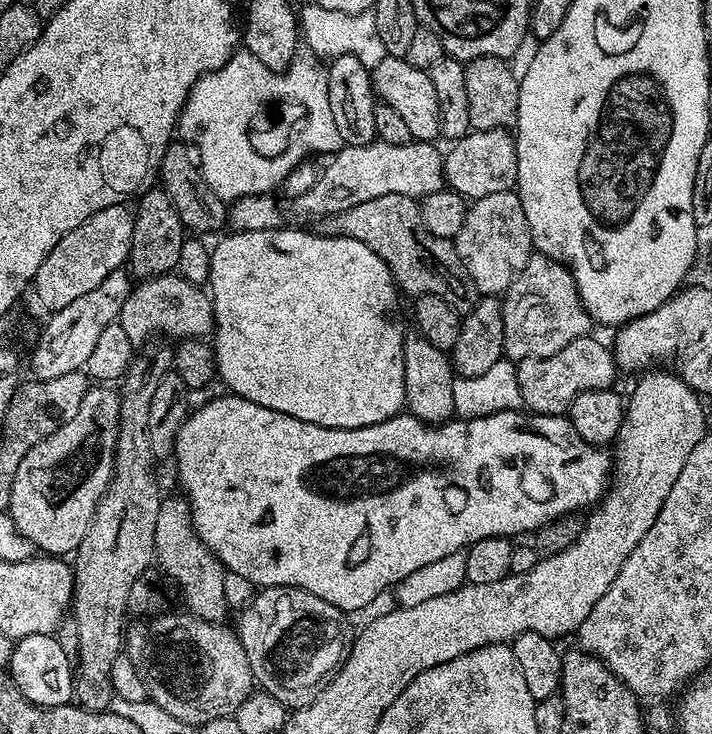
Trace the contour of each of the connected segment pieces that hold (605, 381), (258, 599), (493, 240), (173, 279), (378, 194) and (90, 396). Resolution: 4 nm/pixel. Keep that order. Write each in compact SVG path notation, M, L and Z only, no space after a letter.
M589 334L574 338L570 346L562 346L558 354L550 354L550 358L545 360L522 360L516 364L521 402L527 411L537 416L562 416L567 413L574 398L578 398L578 394L615 385L618 369L611 347L594 337Z
M260 588L251 602L239 609L238 616L240 621L234 624L234 631L242 642L242 650L246 650L246 662L250 662L253 681L287 710L307 708L314 702L325 681L344 663L354 639L354 628L348 625L346 613L305 588Z
M519 191L486 194L486 198L471 201L466 222L454 241L458 258L470 274L474 286L485 296L499 297L507 292L514 278L534 255L532 235L522 210Z
M179 274L141 279L133 287L126 302L122 302L118 323L122 330L126 330L134 346L143 346L153 338L167 338L172 342L208 338L213 335L216 326L211 295L201 285L186 282L186 278Z
M375 139L366 146L341 147L321 170L316 184L310 185L301 196L293 198L292 212L296 216L319 218L350 210L350 206L358 206L358 202L382 198L382 194L402 194L413 198L435 196L446 184L444 156L436 146L427 140L390 146L390 142Z
M89 387L86 398L82 398L82 406L78 406L78 414L74 414L70 422L54 430L54 434L38 442L38 446L31 448L18 465L18 474L14 474L14 486L10 490L7 513L14 526L18 526L20 533L32 543L33 549L41 553L57 558L75 553L82 538L86 538L86 530L90 530L94 510L102 494L106 494L110 486L120 429L120 398L113 389L111 392L108 388L111 387Z

